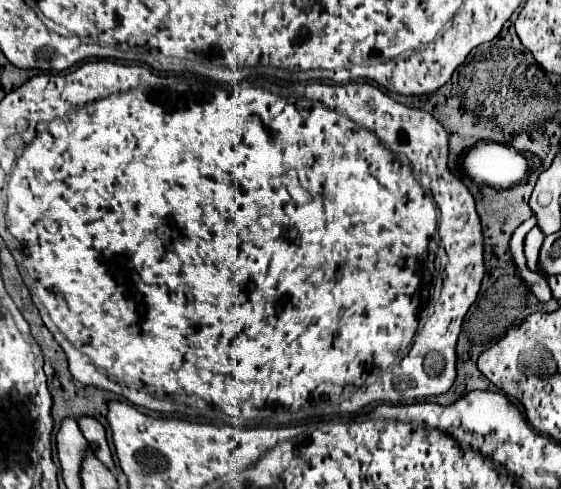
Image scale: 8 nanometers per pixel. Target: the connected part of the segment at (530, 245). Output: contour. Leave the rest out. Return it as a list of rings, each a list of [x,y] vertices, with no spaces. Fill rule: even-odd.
[[[534,227],[524,239],[524,257],[526,257],[526,263],[532,271],[538,269],[538,251],[540,251],[542,241],[544,241],[544,235],[538,227]]]

